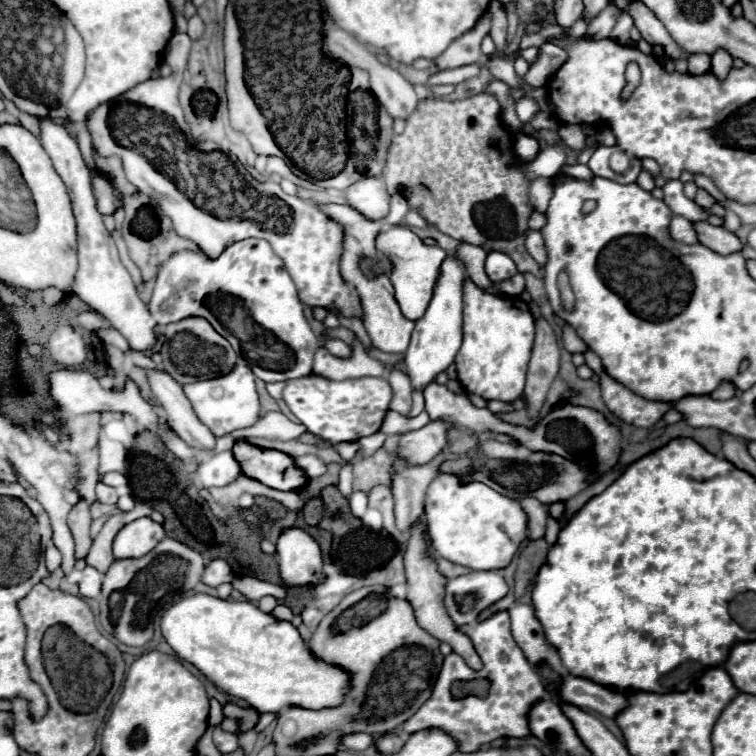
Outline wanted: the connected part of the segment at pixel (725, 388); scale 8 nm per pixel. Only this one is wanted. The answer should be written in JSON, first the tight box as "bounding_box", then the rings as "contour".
{"bounding_box":[709,384,735,400],"contour":[[[721,384],[721,386],[717,386],[709,396],[711,396],[713,400],[727,400],[727,398],[733,398],[733,396],[735,396],[735,388],[729,386],[729,384]]]}

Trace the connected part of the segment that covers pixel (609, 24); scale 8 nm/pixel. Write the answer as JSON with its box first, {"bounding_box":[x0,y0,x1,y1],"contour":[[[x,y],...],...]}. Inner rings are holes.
{"bounding_box":[586,5,621,40],"contour":[[[613,5],[607,6],[590,22],[586,36],[595,40],[608,38],[621,14]]]}

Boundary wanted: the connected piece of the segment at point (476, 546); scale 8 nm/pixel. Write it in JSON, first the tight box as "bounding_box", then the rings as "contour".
{"bounding_box":[425,472,527,570],"contour":[[[445,472],[437,474],[427,488],[425,524],[431,548],[437,556],[473,570],[505,568],[523,538],[527,538],[525,512],[521,512],[521,504],[495,492],[483,482],[457,484],[457,476]]]}

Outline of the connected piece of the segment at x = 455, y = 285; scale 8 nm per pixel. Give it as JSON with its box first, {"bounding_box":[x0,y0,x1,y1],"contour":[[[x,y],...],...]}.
{"bounding_box":[405,256,465,390],"contour":[[[449,256],[441,266],[441,280],[437,280],[433,300],[421,320],[415,322],[415,330],[411,336],[411,344],[405,352],[405,374],[411,378],[411,386],[415,390],[425,390],[431,382],[435,382],[437,374],[445,372],[455,354],[461,348],[463,332],[461,332],[461,308],[463,308],[463,282],[465,282],[465,266],[457,256]]]}

